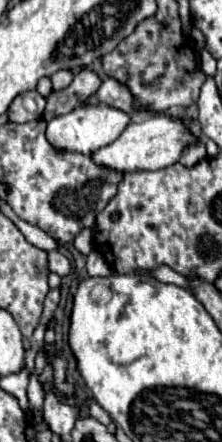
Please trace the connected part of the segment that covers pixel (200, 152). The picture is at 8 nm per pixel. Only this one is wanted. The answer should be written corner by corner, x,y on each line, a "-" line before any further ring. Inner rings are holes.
198,143
198,145
192,145
192,147
184,149
180,163
182,163
184,167
194,167
194,165
200,163
202,159
206,159
206,149
202,147
202,143

